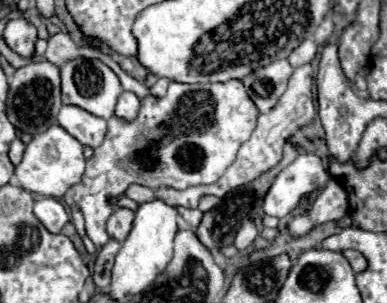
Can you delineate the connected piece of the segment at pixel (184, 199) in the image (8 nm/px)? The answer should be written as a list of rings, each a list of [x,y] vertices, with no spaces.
[[[302,65],[296,67],[292,77],[288,79],[288,89],[284,91],[284,95],[280,97],[280,101],[268,111],[262,113],[258,117],[258,125],[252,131],[250,139],[240,147],[236,161],[230,165],[230,169],[212,185],[196,185],[196,187],[188,187],[188,189],[172,189],[172,187],[158,187],[158,189],[148,189],[142,185],[130,185],[126,195],[130,199],[134,199],[136,203],[148,203],[154,199],[162,199],[164,203],[172,205],[172,207],[198,207],[200,197],[204,195],[216,195],[216,197],[224,197],[226,193],[252,183],[254,179],[258,179],[262,173],[270,171],[272,167],[276,167],[282,159],[282,147],[288,141],[288,137],[292,137],[298,129],[310,125],[316,117],[316,107],[314,107],[314,99],[312,99],[312,67],[310,65]]]

